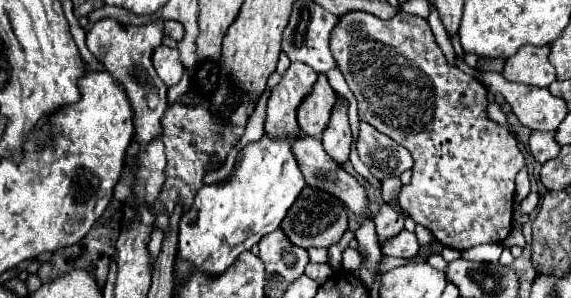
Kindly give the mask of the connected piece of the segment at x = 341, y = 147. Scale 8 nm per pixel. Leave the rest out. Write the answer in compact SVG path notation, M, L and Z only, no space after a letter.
M343 98L335 104L329 128L323 132L323 148L337 164L343 164L349 158L351 130L347 120L347 102Z

